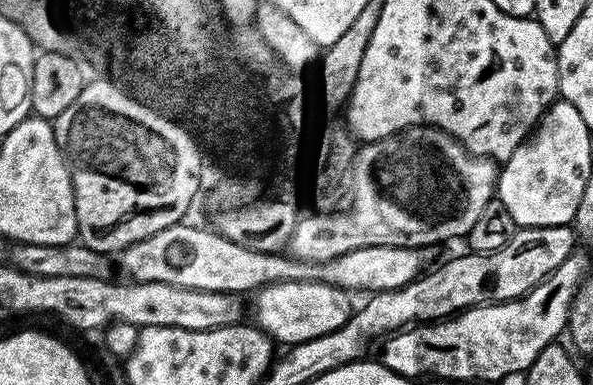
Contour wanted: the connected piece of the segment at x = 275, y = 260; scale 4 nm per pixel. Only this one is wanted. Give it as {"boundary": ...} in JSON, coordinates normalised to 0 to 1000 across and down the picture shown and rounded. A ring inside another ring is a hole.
{"boundary":[[[307,574],[282,595],[268,595],[268,605],[202,655],[204,694],[218,712],[212,717],[234,735],[268,730],[282,740],[302,740],[309,751],[374,756],[398,766],[415,761],[413,756],[427,761],[454,735],[477,730],[538,730],[578,745],[590,761],[627,761],[673,751],[703,722],[732,681],[734,652],[728,639],[653,644],[649,636],[632,636],[533,683],[465,652],[417,647],[410,636],[396,636],[396,626],[383,626],[383,616],[376,616],[363,595],[352,592],[351,600],[346,590],[317,590],[315,582],[317,577]]]}

